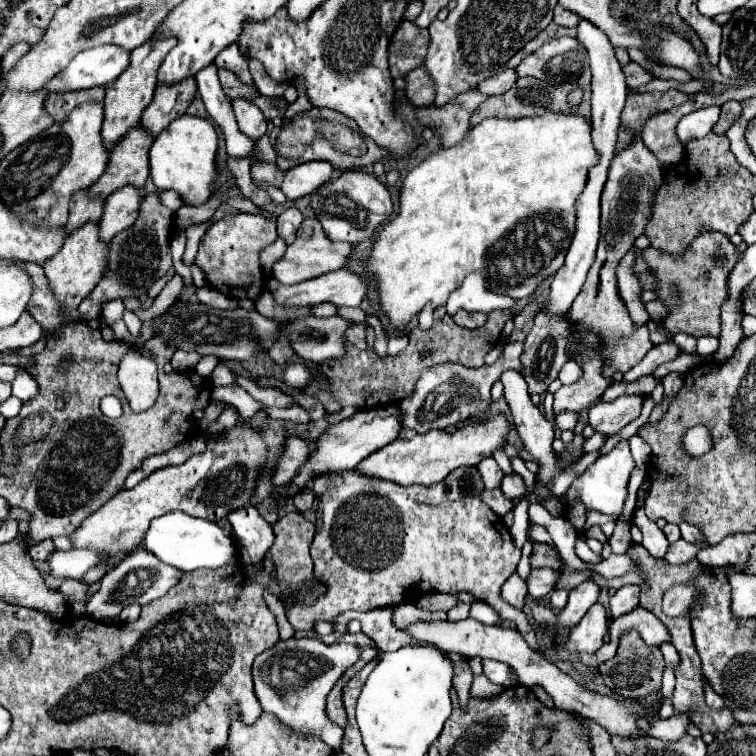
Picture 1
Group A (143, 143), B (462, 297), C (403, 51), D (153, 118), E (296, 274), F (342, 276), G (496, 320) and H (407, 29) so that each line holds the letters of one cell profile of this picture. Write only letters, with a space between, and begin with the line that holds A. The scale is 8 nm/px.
A
B
C H
D
E
F
G

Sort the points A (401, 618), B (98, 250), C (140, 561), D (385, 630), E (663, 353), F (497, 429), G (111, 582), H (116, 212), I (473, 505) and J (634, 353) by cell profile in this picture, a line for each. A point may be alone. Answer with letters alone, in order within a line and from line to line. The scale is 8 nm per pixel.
A
B
C G
D
E
F
H
I
J

